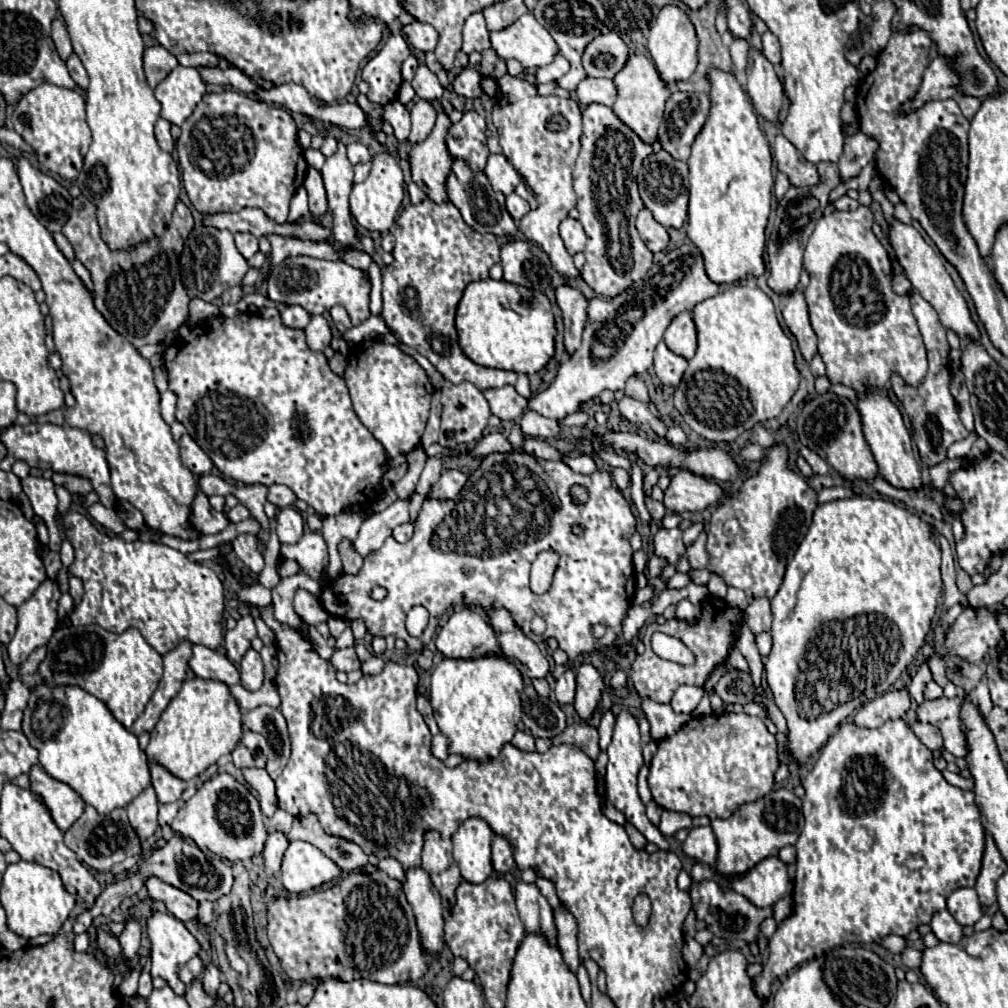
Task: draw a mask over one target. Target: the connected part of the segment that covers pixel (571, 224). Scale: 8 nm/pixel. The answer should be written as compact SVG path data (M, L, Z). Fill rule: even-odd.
M565 218L561 222L561 226L559 226L559 234L561 234L561 238L563 238L563 242L565 242L565 246L567 246L571 256L575 256L577 252L585 250L585 240L587 238L585 238L583 226L577 220Z

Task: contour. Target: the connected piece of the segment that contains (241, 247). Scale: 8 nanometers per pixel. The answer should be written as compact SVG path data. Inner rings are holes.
M235 234L235 244L237 244L237 250L245 256L245 258L251 258L259 248L257 248L257 238L253 234Z

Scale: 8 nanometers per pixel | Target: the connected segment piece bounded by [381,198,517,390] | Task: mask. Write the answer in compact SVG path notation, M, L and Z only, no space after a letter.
M425 198L419 204L409 204L401 210L395 226L391 228L391 234L395 236L395 248L393 248L393 258L395 262L385 268L383 272L383 312L381 318L387 324L389 332L393 336L417 350L421 356L425 356L441 374L445 380L453 384L461 384L469 380L475 384L479 390L487 388L501 388L507 384L515 384L517 374L509 370L493 370L475 364L469 360L463 350L459 348L459 338L455 330L455 310L461 300L461 294L465 286L473 280L487 280L489 278L489 268L499 262L499 242L497 236L493 234L479 234L473 228L465 224L457 208L449 202L445 204L435 204L429 198Z

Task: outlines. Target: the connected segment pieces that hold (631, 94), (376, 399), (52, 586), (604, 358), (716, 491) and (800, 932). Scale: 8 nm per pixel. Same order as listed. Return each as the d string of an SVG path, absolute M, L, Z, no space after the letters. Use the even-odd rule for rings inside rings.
M631 54L625 68L613 78L613 82L617 86L617 102L613 106L613 112L617 114L617 118L623 124L627 124L645 144L649 144L649 146L655 144L657 130L663 120L665 102L671 96L669 86L661 80L661 76L657 76L655 64L649 62L649 58L643 54Z
M381 340L361 342L351 348L343 378L361 424L381 442L389 458L407 454L419 446L429 418L433 386L413 356L405 354L399 346Z
M45 580L37 592L17 608L17 632L7 646L9 660L21 666L29 654L45 646L57 628L57 600L61 592L53 580Z
M691 242L663 254L651 268L651 284L641 280L617 298L593 298L589 302L589 320L583 332L583 346L559 366L557 378L545 390L529 398L527 410L533 410L545 418L561 420L567 414L577 412L589 400L597 398L603 390L623 390L627 378L653 366L655 346L663 340L663 332L671 320L679 312L691 310L701 300L717 296L719 290L721 286L713 284L713 280L705 276L701 252L697 252Z
M677 470L663 494L665 508L683 514L713 506L717 502L717 496L721 494L721 488L689 470Z
M889 720L875 730L859 728L853 722L841 724L837 728L837 732L821 748L821 756L813 764L813 768L809 770L809 774L805 776L803 788L805 788L805 798L803 798L805 826L803 826L803 832L795 844L795 848L797 848L797 876L795 876L795 888L793 888L795 908L793 908L793 914L779 924L777 932L769 940L769 950L771 950L769 962L767 962L763 974L753 980L755 992L761 998L769 998L769 994L771 994L769 986L771 986L773 978L787 974L789 970L797 968L803 960L811 960L811 958L821 956L835 946L843 946L843 944L851 944L851 942L873 944L873 942L879 942L881 938L885 938L887 934L907 936L919 924L929 924L929 920L935 912L945 910L945 900L953 890L965 888L965 886L975 886L975 880L977 880L979 870L981 870L981 858L983 858L983 850L985 850L985 830L981 826L981 814L979 814L979 808L975 806L973 792L951 786L943 778L943 774L933 766L931 750L925 748L925 744L911 732L909 724L903 720ZM909 858L921 858L925 862L923 868L921 870L909 870L905 866L905 862Z

